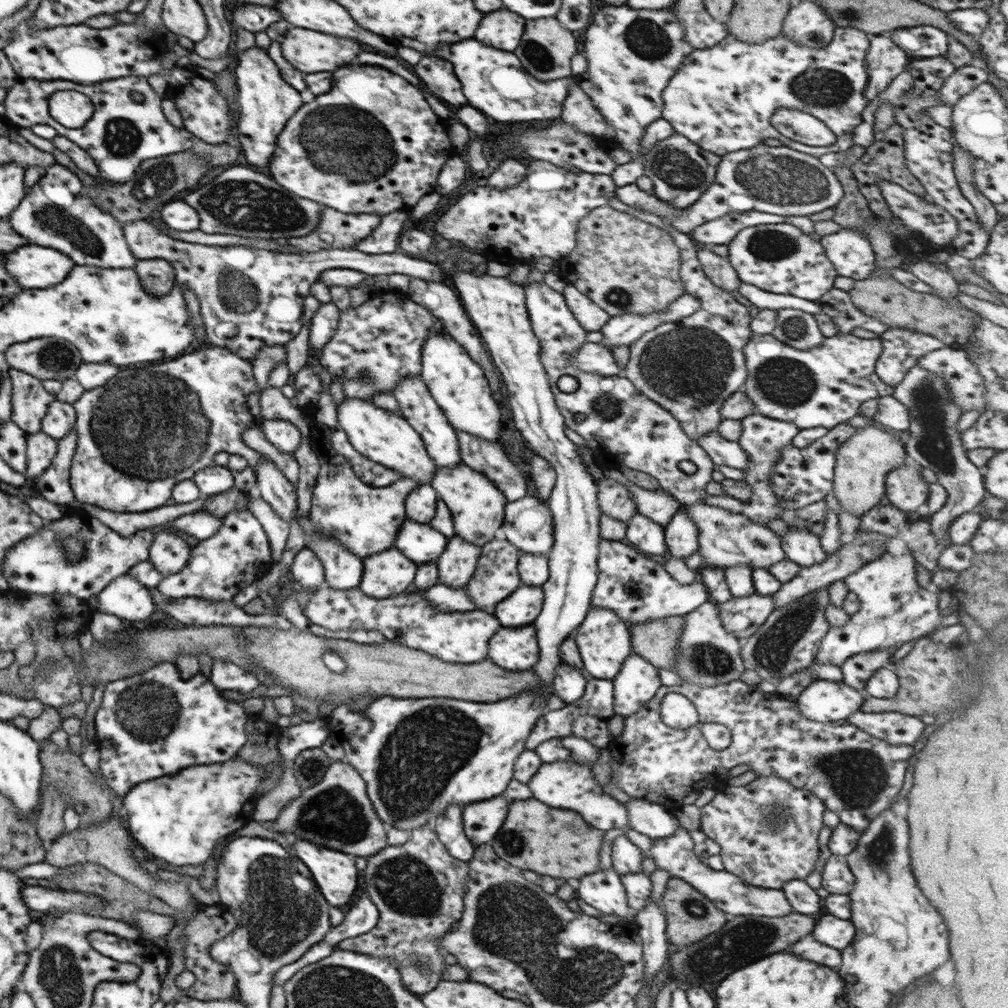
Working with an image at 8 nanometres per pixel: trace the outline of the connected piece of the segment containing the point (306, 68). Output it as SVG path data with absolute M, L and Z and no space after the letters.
M290 28L281 40L281 56L299 72L333 72L339 62L351 62L359 52L359 44L349 38L325 36L321 32Z

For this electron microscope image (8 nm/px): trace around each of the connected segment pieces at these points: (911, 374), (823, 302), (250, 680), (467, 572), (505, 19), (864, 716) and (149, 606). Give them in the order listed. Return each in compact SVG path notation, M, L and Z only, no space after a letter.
M917 364L908 368L905 376L893 387L891 396L908 412L906 430L909 432L909 437L903 443L905 454L919 466L934 472L937 483L946 490L945 504L928 517L932 535L935 535L938 541L947 541L946 530L950 522L960 514L976 510L985 494L982 468L977 468L966 457L966 450L961 442L961 432L956 427L962 408L954 403L945 379Z
M831 287L815 301L825 316L829 316L837 326L837 333L847 334L853 328L863 328L880 335L889 329L889 325L881 324L875 317L865 316L851 301L849 292Z
M213 658L209 679L219 691L232 690L242 694L253 691L259 685L255 674L217 658Z
M453 536L436 561L438 583L453 588L464 587L477 568L479 553L479 547Z
M503 8L482 15L474 39L497 50L511 52L524 31L524 18Z
M857 711L849 715L846 721L872 737L895 746L913 744L925 728L919 717L893 711Z
M125 574L113 579L97 594L97 609L91 612L111 614L121 621L143 621L154 611L149 588L139 585L131 575Z

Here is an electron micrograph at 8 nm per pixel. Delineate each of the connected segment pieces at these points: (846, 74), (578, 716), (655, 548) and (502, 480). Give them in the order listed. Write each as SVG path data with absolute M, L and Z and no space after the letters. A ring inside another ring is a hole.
M834 27L832 39L823 48L809 48L794 43L781 32L773 38L753 44L726 34L723 40L712 47L693 49L681 68L669 78L667 86L661 91L662 118L671 125L673 132L685 136L702 150L719 158L755 147L768 138L815 159L827 153L845 152L853 146L853 130L861 123L861 112L868 105L864 96L867 86L864 58L869 46L868 37L856 28ZM779 108L797 110L817 118L835 136L833 144L829 147L809 147L781 136L769 123L773 112Z
M587 678L587 686L583 695L564 707L541 715L529 736L525 739L525 748L533 750L541 742L551 738L563 738L564 736L579 736L589 741L589 744L604 748L612 736L607 731L607 722L614 715L613 712L613 686L610 680Z
M635 513L627 522L623 541L645 555L664 553L664 527Z
M460 430L454 431L461 463L487 476L503 494L506 502L519 500L526 495L529 485L527 475L519 472L499 443L481 440Z

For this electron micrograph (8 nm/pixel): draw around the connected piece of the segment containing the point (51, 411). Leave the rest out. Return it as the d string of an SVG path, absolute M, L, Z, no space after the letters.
M54 399L47 405L40 431L52 439L61 440L74 426L76 412L71 404Z

